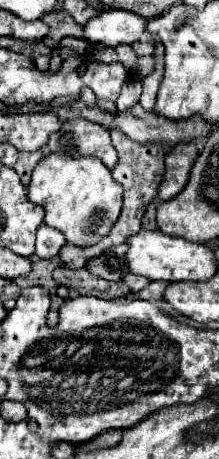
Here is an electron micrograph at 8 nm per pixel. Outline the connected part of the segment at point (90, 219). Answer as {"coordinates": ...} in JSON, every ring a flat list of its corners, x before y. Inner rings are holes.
{"coordinates":[[50,153,48,157,40,159,32,173,28,197,32,203,44,207,44,223,64,233,66,241,78,247,98,243,98,239,112,229,122,209,122,189,114,181,110,169,96,157,74,159]]}

